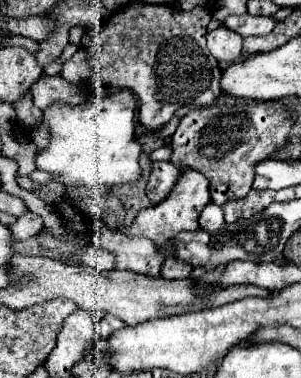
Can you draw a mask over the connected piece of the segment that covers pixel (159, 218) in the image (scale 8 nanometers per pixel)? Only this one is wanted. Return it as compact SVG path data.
M178 165L178 181L176 181L174 189L170 191L170 195L162 203L142 209L138 213L138 217L134 219L134 223L130 227L124 227L124 231L132 233L132 235L148 237L160 247L162 243L168 243L180 231L196 231L198 229L198 211L202 211L202 207L208 201L210 201L208 179L202 173L198 173L190 167L180 167Z

